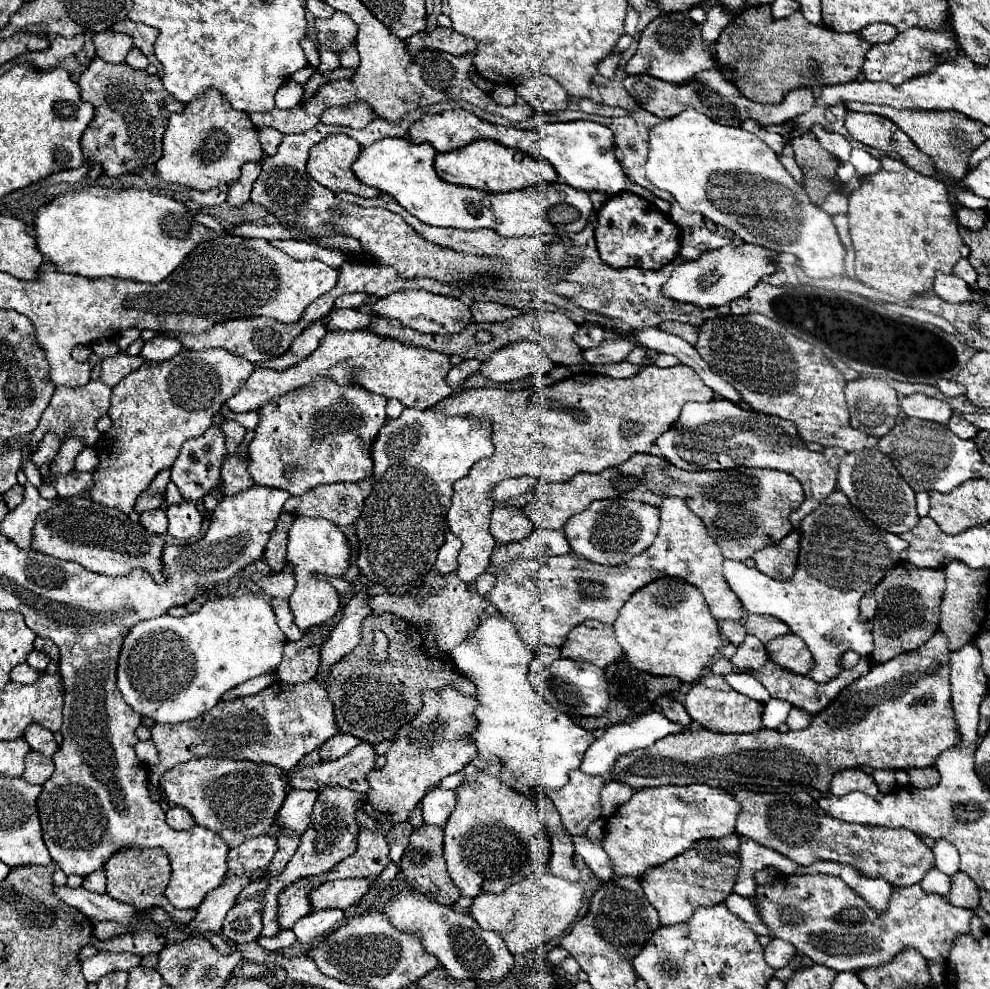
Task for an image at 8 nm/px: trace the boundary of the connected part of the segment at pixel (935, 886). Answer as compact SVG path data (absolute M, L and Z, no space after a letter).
M934 867L924 875L924 879L920 881L920 887L924 889L924 893L946 897L951 888L951 878Z

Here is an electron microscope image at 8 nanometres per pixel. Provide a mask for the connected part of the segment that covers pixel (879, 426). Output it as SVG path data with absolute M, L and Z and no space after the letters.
M858 377L846 383L844 393L854 429L882 437L894 427L900 407L896 389L886 379Z

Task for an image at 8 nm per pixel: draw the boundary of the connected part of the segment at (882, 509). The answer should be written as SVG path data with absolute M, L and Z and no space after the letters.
M862 449L854 453L846 453L840 461L838 471L838 487L840 491L880 529L888 533L902 535L916 527L920 521L916 511L916 495L910 485L900 477L898 469L892 461L876 449Z

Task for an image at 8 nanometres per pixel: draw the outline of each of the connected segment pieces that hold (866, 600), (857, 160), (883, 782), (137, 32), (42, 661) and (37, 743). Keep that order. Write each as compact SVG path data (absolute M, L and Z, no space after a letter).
M868 593L868 595L862 597L862 601L860 601L860 609L862 609L862 615L864 615L866 619L872 619L872 617L874 617L876 607L878 607L878 603L876 603L876 599L874 599L872 593Z
M852 149L850 163L856 167L858 175L868 175L868 173L878 171L878 159L872 157L870 153L866 153L864 149Z
M876 769L876 771L872 773L874 781L878 783L880 793L890 793L890 791L894 789L894 785L896 785L894 773L896 773L896 771L892 771L892 769Z
M126 19L126 21L116 23L112 29L130 35L130 37L134 39L134 45L136 45L146 57L152 57L152 55L154 55L152 43L156 43L156 37L158 37L158 33L160 33L160 31L156 31L154 27L144 25L144 23L134 23L134 21Z
M32 651L30 655L28 655L28 663L34 667L34 669L38 669L38 671L46 671L46 667L48 667L48 663L50 663L50 657L44 653L44 651Z
M32 723L32 727L28 727L28 731L24 731L24 741L30 745L32 751L38 751L46 757L52 757L58 749L52 731L48 731L46 727L40 727L38 723Z

